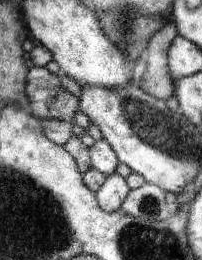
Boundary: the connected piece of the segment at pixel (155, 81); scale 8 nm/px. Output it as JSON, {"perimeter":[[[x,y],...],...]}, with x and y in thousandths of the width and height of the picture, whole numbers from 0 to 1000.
{"perimeter":[[[837,73],[797,115],[757,131],[718,212],[728,262],[703,292],[703,342],[802,388],[822,388],[866,362],[827,192],[876,135],[886,135],[876,100],[851,73]]]}

